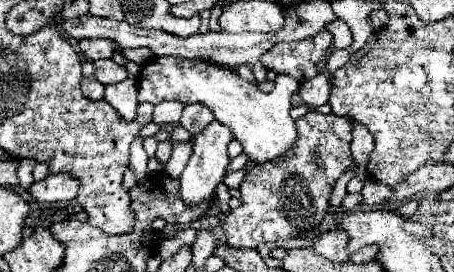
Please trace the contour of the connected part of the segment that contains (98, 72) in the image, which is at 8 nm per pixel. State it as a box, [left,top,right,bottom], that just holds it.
[95,60,129,84]

